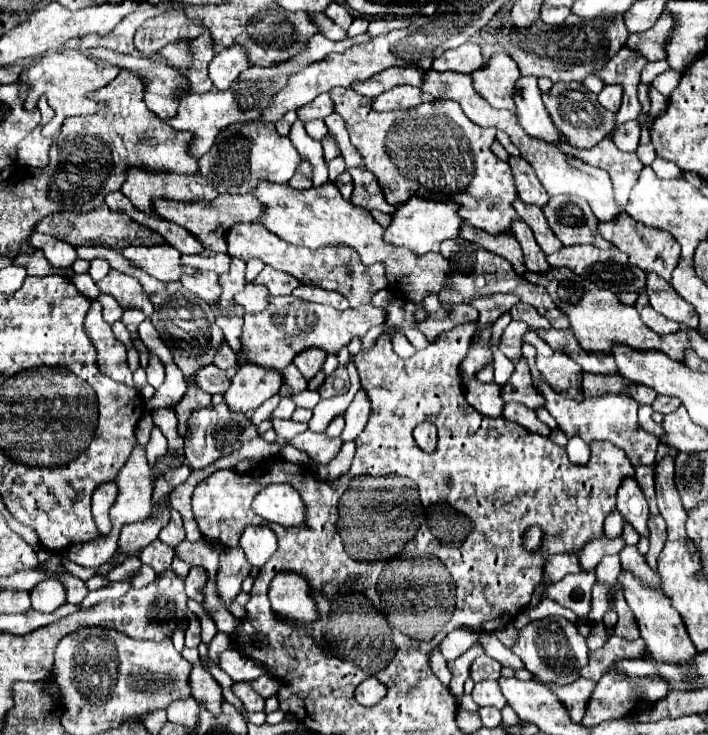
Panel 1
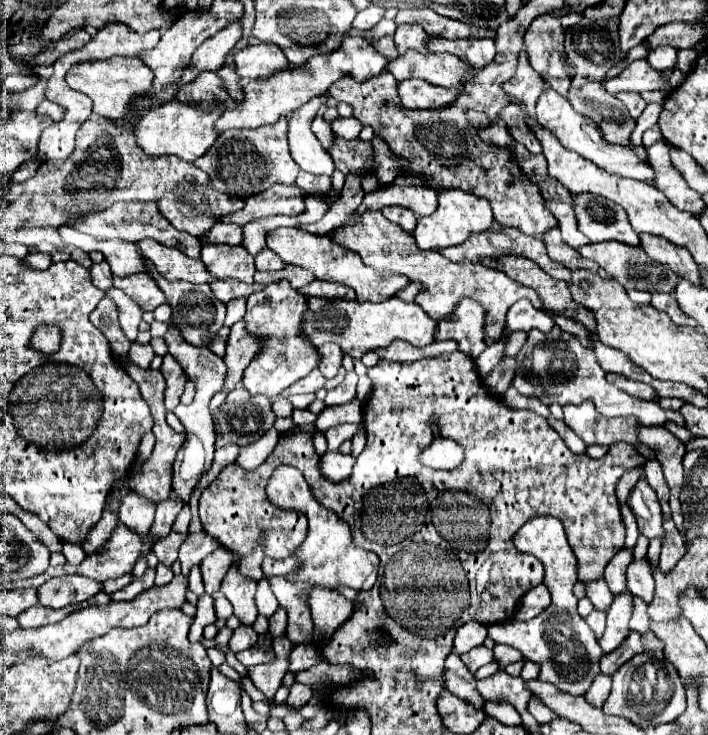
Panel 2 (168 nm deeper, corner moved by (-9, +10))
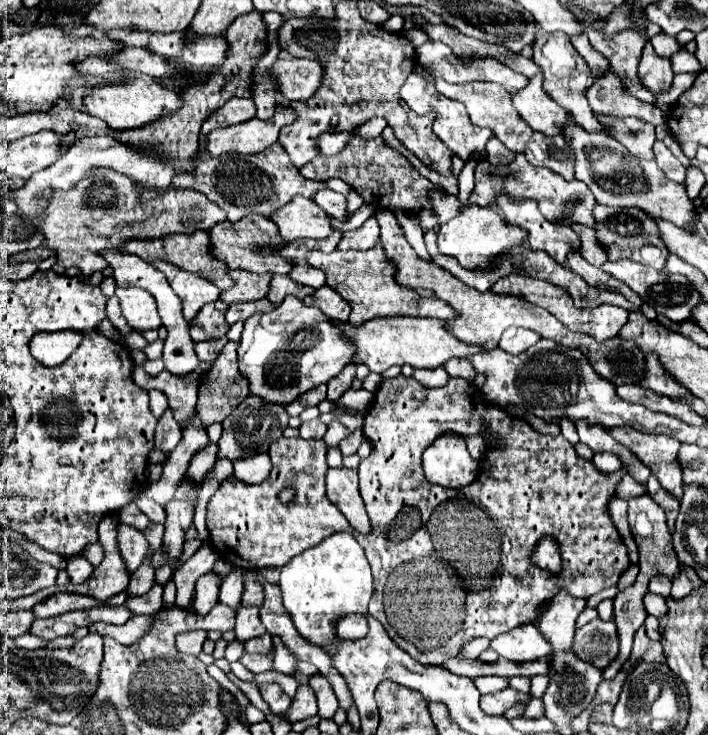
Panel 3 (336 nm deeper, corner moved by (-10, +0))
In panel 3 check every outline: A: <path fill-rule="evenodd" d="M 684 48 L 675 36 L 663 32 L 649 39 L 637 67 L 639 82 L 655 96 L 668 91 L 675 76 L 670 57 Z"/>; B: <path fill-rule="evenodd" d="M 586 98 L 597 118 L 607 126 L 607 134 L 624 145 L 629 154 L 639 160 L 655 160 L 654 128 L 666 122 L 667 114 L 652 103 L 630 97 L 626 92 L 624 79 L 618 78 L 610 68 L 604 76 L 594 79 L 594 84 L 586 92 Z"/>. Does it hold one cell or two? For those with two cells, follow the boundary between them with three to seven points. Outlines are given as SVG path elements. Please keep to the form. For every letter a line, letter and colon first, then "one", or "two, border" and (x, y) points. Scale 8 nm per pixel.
A: two, border (648, 40), (657, 54), (661, 57), (669, 58)
B: two, border (597, 114), (613, 117), (632, 116), (644, 122), (649, 122), (654, 127)

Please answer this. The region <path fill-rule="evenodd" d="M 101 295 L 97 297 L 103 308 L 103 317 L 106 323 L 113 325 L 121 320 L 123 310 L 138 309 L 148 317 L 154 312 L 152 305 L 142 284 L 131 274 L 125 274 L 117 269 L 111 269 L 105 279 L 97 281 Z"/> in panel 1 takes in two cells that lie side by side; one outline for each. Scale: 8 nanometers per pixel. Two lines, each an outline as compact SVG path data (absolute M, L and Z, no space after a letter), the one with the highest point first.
M111 269L105 279L97 281L101 294L112 296L122 306L123 310L138 309L148 317L154 312L152 305L142 284L131 274L125 274L117 269Z
M101 294L97 297L97 302L100 302L103 308L103 317L106 323L113 325L114 322L121 320L123 315L123 308L115 299L106 294Z

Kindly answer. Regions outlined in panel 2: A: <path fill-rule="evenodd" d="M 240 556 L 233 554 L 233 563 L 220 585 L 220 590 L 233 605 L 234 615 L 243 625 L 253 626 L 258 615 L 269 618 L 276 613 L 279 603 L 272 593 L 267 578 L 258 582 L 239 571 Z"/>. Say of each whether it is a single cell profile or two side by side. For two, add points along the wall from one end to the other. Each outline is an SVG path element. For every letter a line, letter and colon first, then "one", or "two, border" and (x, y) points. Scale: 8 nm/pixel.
A: two, border (257, 582), (253, 599), (258, 614)

